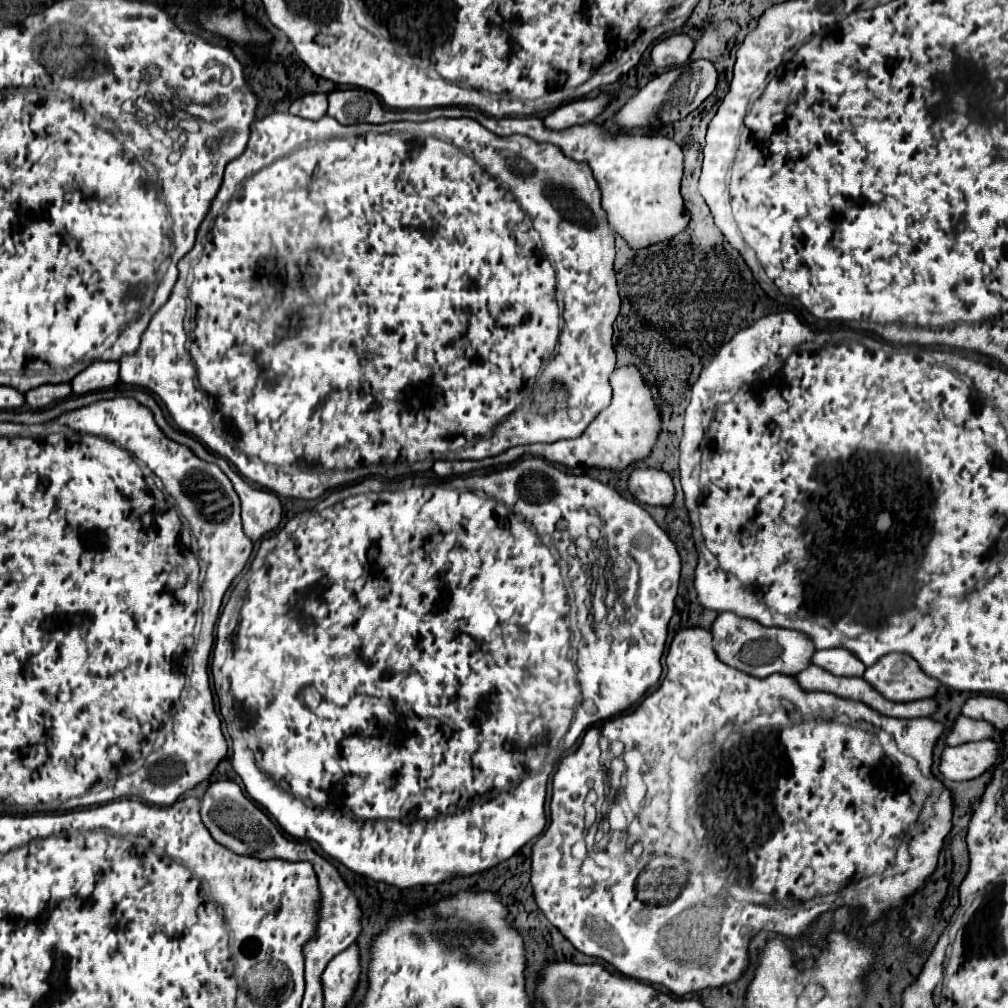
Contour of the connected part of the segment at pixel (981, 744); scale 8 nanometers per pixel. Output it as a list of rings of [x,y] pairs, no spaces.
[[[993,740],[965,742],[943,750],[939,770],[947,780],[961,782],[981,776],[993,762],[997,762],[997,744]]]

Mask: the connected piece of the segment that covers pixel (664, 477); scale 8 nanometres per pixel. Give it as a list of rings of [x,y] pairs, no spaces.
[[[635,468],[627,478],[627,488],[637,502],[651,506],[669,506],[675,494],[671,476],[657,468]]]

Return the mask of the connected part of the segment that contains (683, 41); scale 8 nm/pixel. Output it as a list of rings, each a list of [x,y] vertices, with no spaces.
[[[675,34],[653,46],[651,62],[655,68],[681,66],[689,60],[691,50],[693,50],[693,40],[685,34]]]

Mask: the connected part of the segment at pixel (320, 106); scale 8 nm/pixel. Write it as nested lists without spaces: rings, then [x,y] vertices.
[[[307,94],[289,106],[289,112],[307,120],[319,120],[327,112],[327,94]]]

